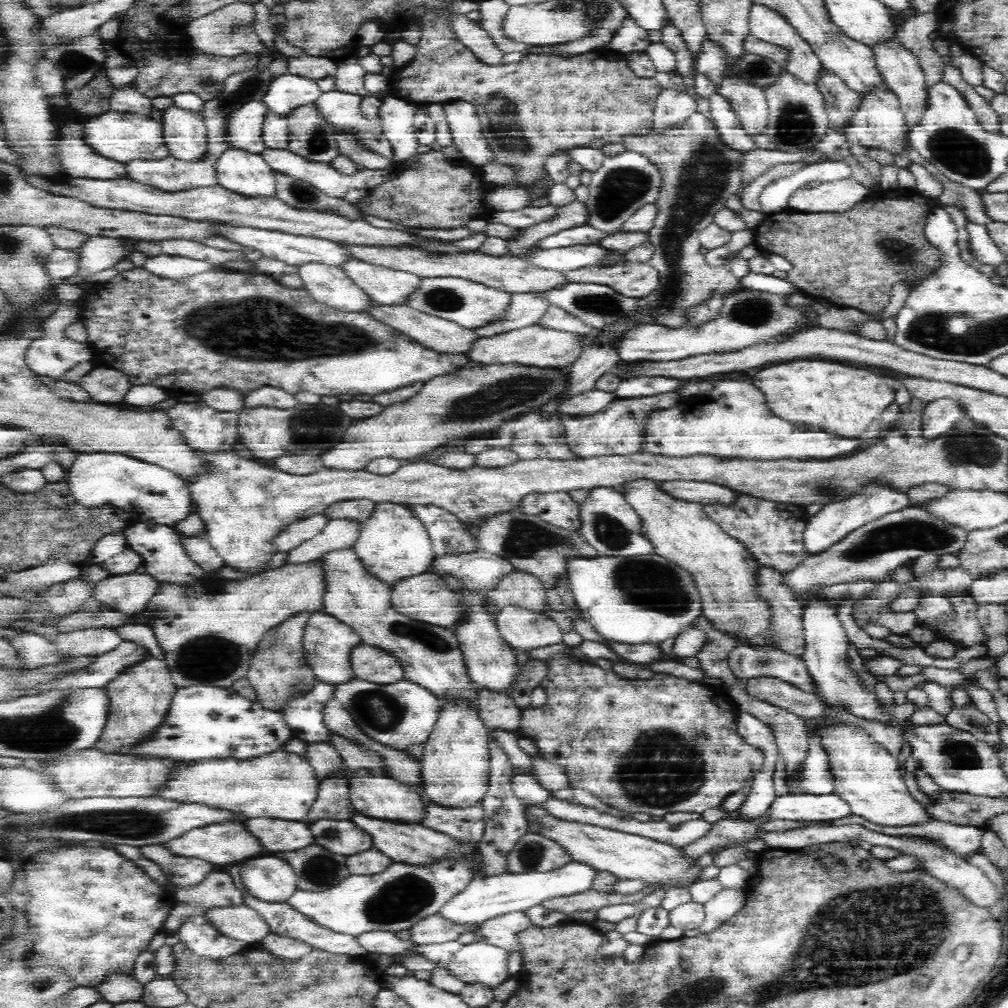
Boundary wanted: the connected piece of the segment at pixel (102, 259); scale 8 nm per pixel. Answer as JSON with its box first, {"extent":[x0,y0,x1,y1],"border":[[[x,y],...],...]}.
{"extent":[78,236,164,280],"border":[[[110,236],[88,237],[78,251],[80,255],[79,276],[85,280],[90,274],[114,269],[118,262],[129,259],[136,252],[144,254],[147,258],[160,256],[164,252],[159,242],[136,241]]]}

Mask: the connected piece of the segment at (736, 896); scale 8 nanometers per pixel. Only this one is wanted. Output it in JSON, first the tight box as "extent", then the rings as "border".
{"extent":[698,887,747,933],"border":[[[744,887],[723,888],[704,905],[705,918],[698,927],[701,933],[710,932],[716,926],[724,924],[730,916],[734,916],[747,900],[747,890]]]}

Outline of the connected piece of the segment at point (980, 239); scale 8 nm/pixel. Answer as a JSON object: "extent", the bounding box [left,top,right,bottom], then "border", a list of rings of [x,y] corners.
{"extent":[967,223,1006,268],"border":[[[967,223],[967,232],[969,233],[968,248],[970,248],[970,254],[974,258],[974,262],[969,265],[972,265],[973,268],[998,267],[1006,261],[1004,255],[1000,253],[1000,249],[988,236],[988,231],[984,229],[984,225]]]}

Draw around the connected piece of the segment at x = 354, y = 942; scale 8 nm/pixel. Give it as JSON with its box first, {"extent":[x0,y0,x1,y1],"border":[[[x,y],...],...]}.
{"extent":[246,894,369,955],"border":[[[246,894],[246,904],[250,908],[257,910],[260,916],[266,921],[270,927],[270,932],[278,936],[290,938],[316,949],[326,950],[338,954],[347,955],[364,955],[369,954],[369,950],[360,944],[359,937],[334,931],[329,931],[328,928],[320,927],[316,923],[312,923],[310,919],[300,915],[300,913],[292,910],[287,902],[263,902],[258,898],[253,898]]]}

